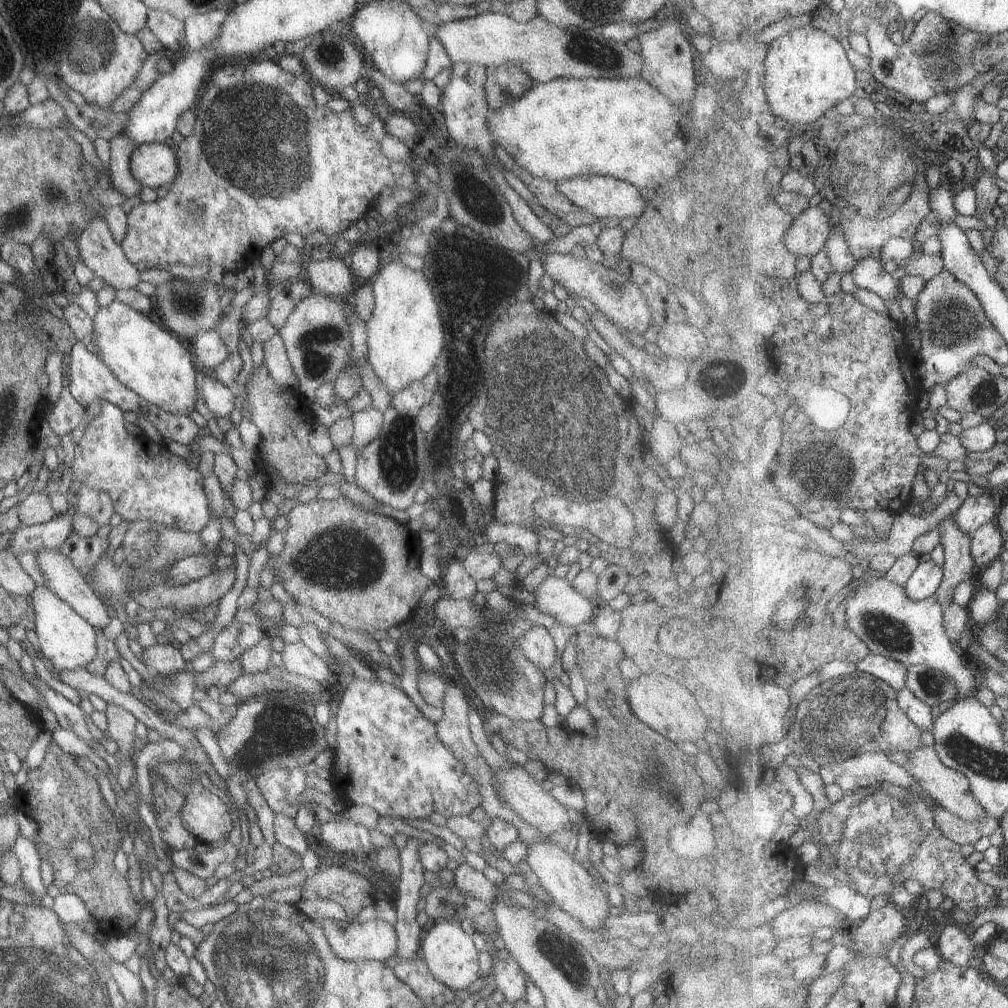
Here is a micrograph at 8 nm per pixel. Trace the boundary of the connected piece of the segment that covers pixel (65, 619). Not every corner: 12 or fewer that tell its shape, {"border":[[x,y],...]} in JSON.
{"border":[[47,587],[29,594],[39,650],[84,667],[96,630]]}

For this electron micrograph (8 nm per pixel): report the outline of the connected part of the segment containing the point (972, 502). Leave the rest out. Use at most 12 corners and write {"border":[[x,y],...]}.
{"border":[[986,493],[967,496],[957,524],[973,534],[995,521],[1001,502]]}

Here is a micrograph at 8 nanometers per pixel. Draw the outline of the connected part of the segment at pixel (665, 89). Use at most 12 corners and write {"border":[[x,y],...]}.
{"border":[[675,24],[639,32],[638,76],[674,105],[694,96],[690,43]]}

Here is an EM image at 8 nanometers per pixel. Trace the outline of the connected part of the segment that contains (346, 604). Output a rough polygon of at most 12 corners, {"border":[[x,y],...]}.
{"border":[[295,502],[270,555],[296,603],[368,634],[433,585],[418,532]]}

